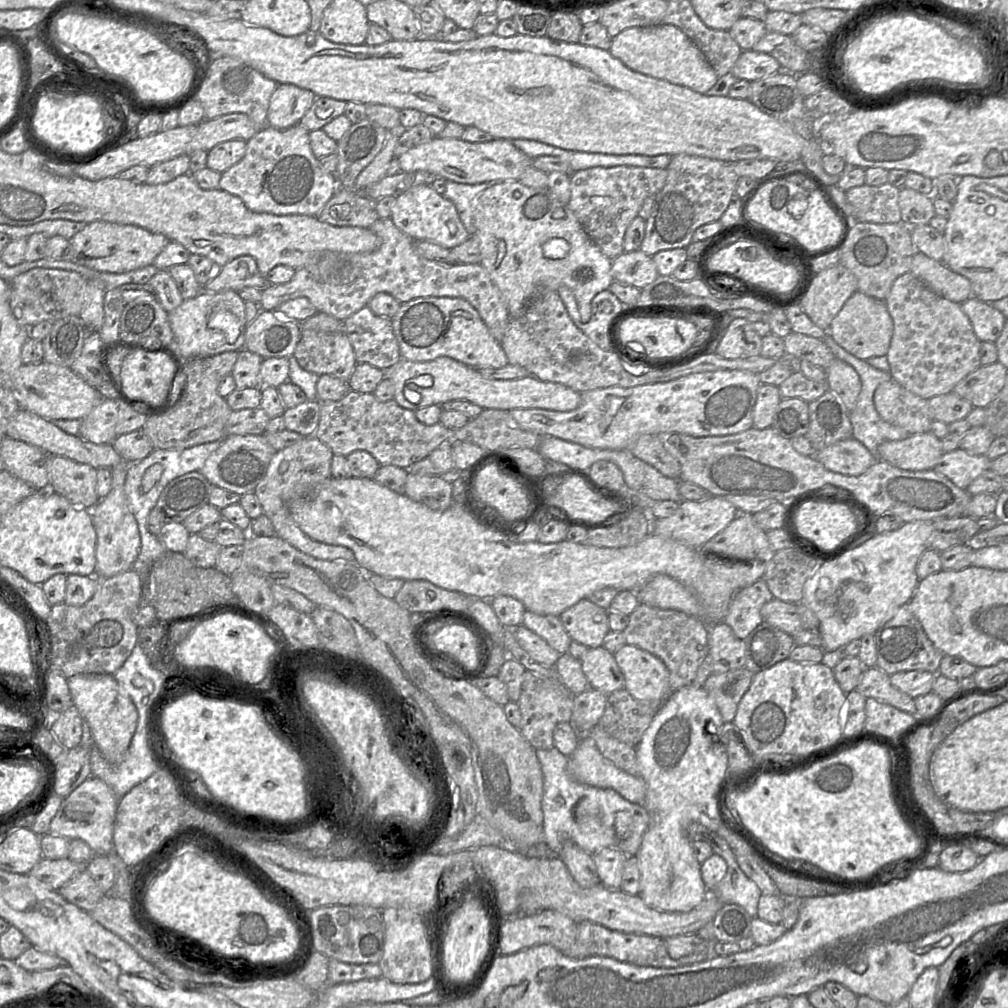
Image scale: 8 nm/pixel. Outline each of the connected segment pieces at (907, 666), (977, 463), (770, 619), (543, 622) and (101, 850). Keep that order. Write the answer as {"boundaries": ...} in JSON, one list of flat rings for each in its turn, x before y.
{"boundaries":[[[904,604,895,616,881,626,874,634,877,648,876,667,888,675,901,671,922,670,938,673,944,654,927,637,921,623]],[[958,448,943,453,934,470,966,490,976,478,990,469,990,465,991,460,986,455,974,455]],[[773,598,761,608,761,616,764,622,794,635,801,631,802,621,797,605]],[[526,610,522,625,542,637,560,655,568,652,572,639,559,616,539,615]],[[90,776,63,799,50,823,48,833,69,840,83,840,95,855,108,855,113,851,114,823,118,802,119,798,103,780]]]}

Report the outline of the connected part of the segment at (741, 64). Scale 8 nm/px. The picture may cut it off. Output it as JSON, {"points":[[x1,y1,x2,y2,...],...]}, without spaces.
{"points":[[744,50,731,69,737,79,755,81,781,71,780,63,771,55]]}

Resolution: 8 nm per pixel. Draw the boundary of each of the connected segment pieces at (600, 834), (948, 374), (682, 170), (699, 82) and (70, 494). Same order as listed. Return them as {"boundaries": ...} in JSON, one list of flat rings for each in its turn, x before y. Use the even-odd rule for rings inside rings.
{"boundaries":[[[555,747,548,750,537,749,536,756,543,773,543,842,553,854,559,857,566,840,571,840,591,855,603,848,618,849,627,856,637,854,650,824,650,815,643,805,629,802,613,789,575,781,567,772,569,756,563,755],[618,811,628,811,632,816,632,832,625,840,618,839,615,834,614,820]],[[911,271,899,276,892,284,885,299,887,309,893,319,893,335,887,353,892,379,910,392,924,398,953,392,954,387,969,373,981,366,981,341,975,335,972,324,963,312,961,304,942,297]],[[685,154,672,156,667,167,666,183,653,196,653,211,646,220,645,235,639,250,651,257,663,250,686,248,693,242,697,228,719,220,740,178,733,169,734,163]],[[671,24,630,27,612,38,610,54,633,71,705,94,718,76,697,45]],[[48,454,49,490,78,507,91,509,99,502,96,471,97,469,89,464]]]}

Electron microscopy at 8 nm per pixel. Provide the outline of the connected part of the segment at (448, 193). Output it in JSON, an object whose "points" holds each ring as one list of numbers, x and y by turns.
{"points":[[447,181,446,189,442,195,455,205,460,220,469,235,474,235,476,232,475,209,477,199,488,187,499,182,503,181,490,181,480,184]]}

